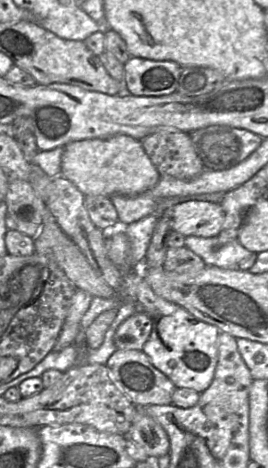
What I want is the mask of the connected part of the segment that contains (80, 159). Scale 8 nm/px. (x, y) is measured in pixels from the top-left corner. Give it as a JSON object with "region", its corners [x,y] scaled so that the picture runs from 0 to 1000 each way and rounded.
{"region":[[[459,286],[246,308],[235,316],[224,374],[265,387],[313,419],[396,421],[519,417],[563,404],[597,380],[526,301]]]}

